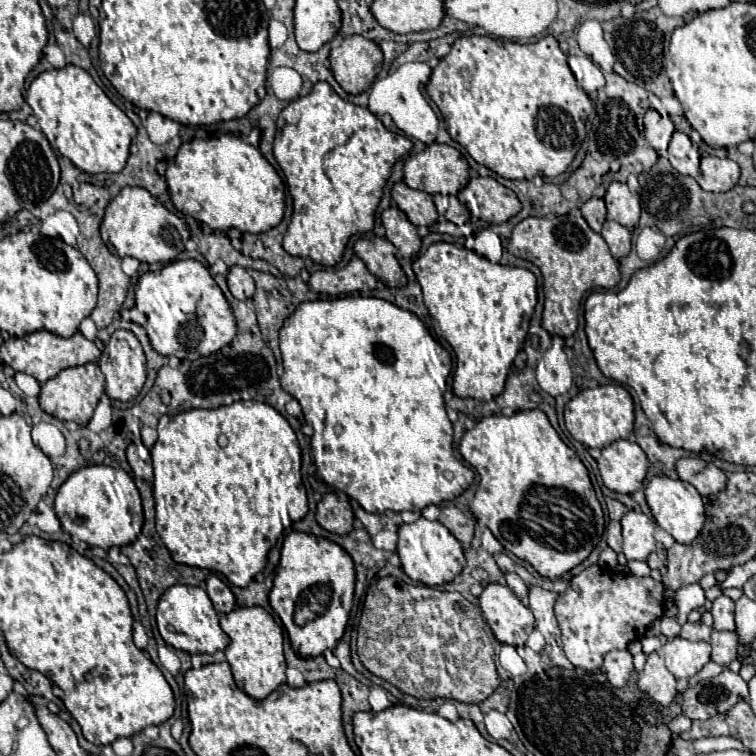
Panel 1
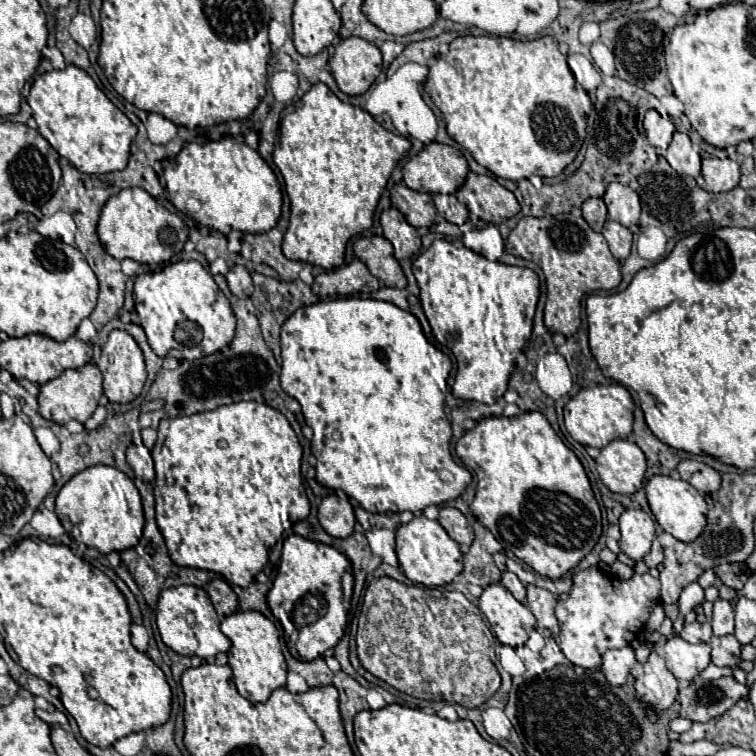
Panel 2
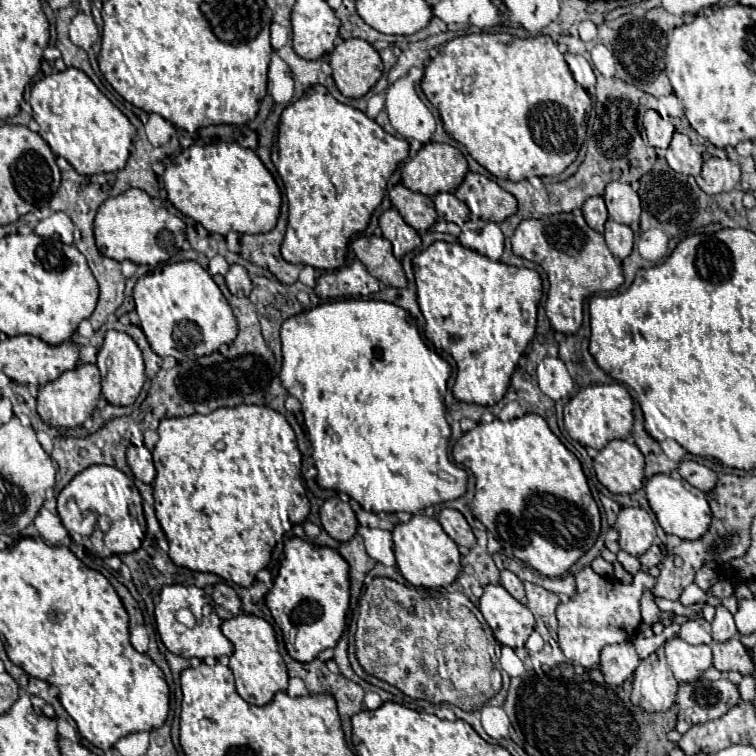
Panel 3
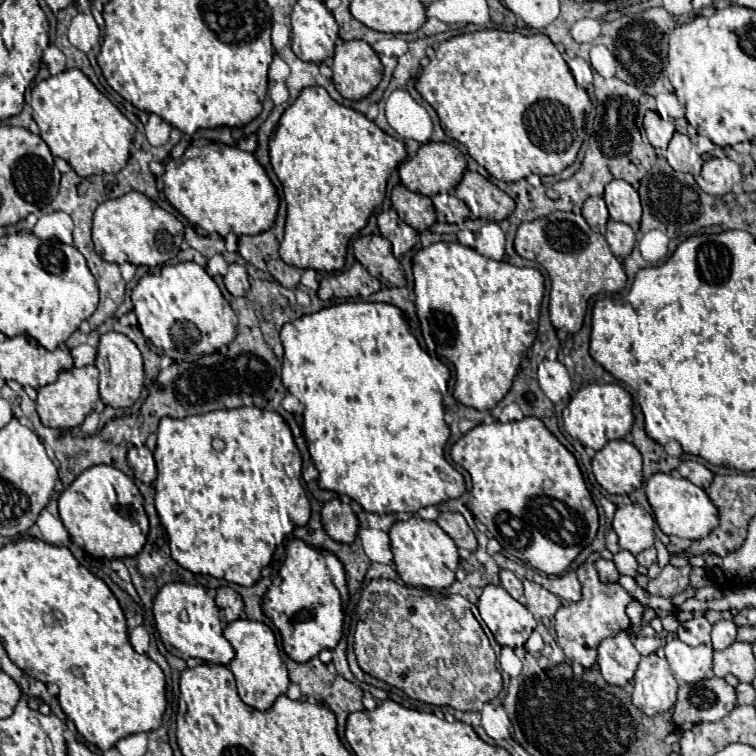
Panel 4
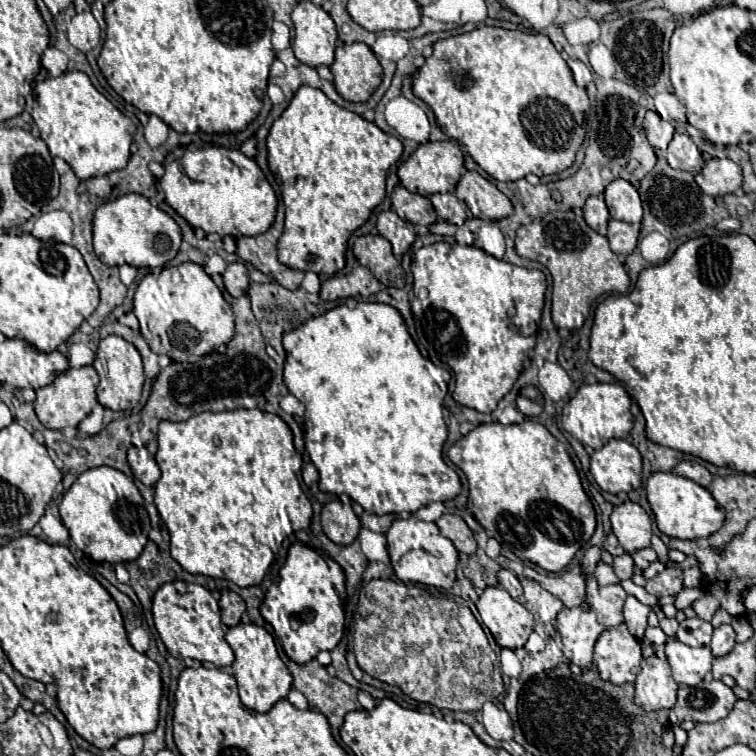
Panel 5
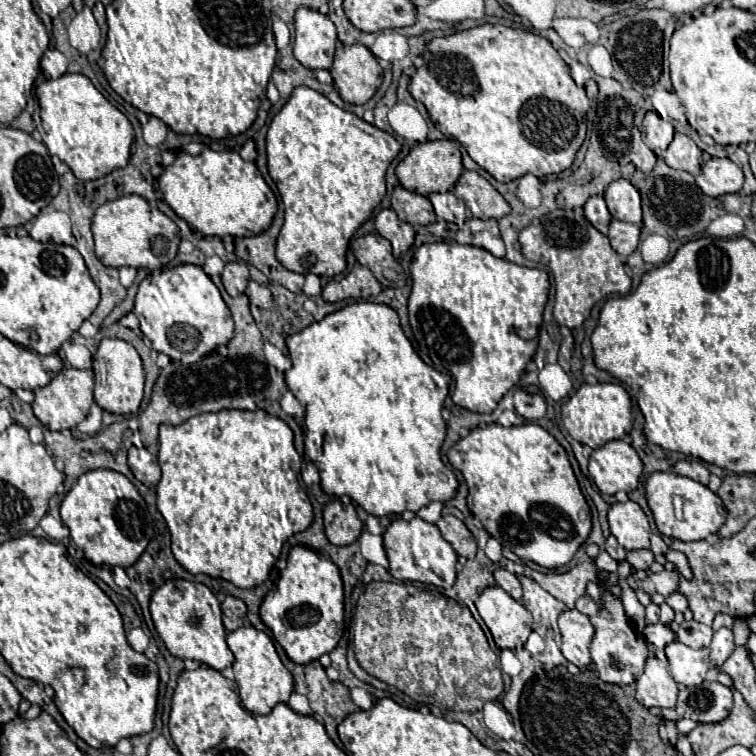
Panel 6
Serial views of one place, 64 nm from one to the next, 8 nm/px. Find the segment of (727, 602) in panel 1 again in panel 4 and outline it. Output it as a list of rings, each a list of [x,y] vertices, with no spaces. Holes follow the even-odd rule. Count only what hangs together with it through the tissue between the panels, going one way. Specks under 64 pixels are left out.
[[[718,620],[712,626],[712,644],[716,650],[728,648],[736,640],[736,624],[732,620]]]

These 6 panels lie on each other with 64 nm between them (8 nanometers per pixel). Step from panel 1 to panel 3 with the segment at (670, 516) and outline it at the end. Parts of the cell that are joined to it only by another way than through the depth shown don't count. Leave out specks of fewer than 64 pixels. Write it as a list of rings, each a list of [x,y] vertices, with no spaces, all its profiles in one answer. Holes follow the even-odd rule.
[[[656,474],[646,482],[644,490],[650,508],[656,514],[656,520],[666,534],[674,534],[682,540],[698,540],[708,530],[712,518],[710,518],[710,506],[706,502],[706,494],[690,486],[686,480],[676,480],[668,474]]]

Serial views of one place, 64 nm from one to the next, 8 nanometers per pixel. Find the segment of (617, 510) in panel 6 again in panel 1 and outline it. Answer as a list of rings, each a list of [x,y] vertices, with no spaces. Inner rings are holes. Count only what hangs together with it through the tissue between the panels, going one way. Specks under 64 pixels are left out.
[[[630,510],[622,518],[624,534],[624,556],[628,560],[646,560],[656,548],[655,530],[657,523],[641,510]]]

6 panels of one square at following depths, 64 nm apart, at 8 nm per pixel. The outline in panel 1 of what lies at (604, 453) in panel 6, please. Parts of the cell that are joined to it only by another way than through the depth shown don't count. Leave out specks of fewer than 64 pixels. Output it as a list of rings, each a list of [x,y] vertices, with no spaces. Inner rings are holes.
[[[616,440],[610,446],[602,448],[598,468],[604,484],[610,490],[620,494],[634,494],[644,484],[648,458],[636,442]]]

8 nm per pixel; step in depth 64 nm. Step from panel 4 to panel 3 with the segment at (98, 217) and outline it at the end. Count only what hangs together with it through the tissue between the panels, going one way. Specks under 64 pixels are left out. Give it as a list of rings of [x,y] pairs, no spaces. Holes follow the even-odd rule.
[[[130,188],[114,198],[108,198],[100,206],[94,220],[94,236],[98,250],[108,258],[156,266],[160,262],[168,262],[180,252],[184,244],[184,226],[186,224],[178,216],[170,214],[166,208],[158,208],[144,190]]]

